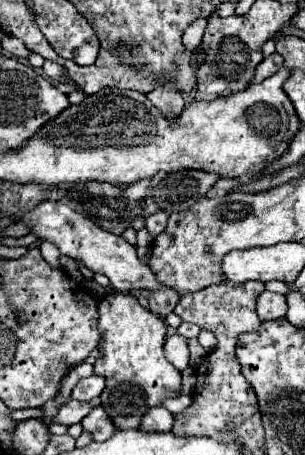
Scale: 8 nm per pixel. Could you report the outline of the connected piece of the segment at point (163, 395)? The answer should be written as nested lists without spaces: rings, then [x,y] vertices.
[[[115,293],[99,303],[99,333],[101,355],[95,363],[95,373],[107,379],[101,407],[117,429],[139,427],[151,407],[181,395],[181,373],[163,355],[167,325],[161,317],[143,309],[133,295]]]

